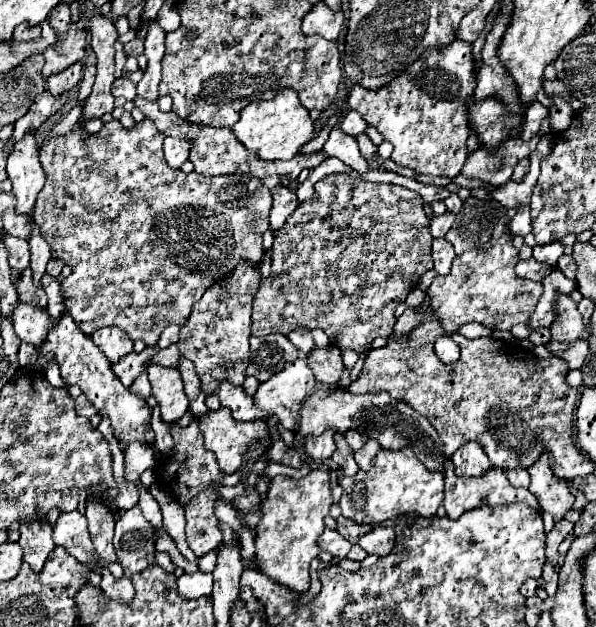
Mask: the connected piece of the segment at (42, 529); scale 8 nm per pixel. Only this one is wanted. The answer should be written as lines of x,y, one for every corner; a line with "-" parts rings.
42,517
42,521
30,521
30,525
20,525
20,547
24,549
24,561
30,563
34,571
40,571
54,549
52,525

